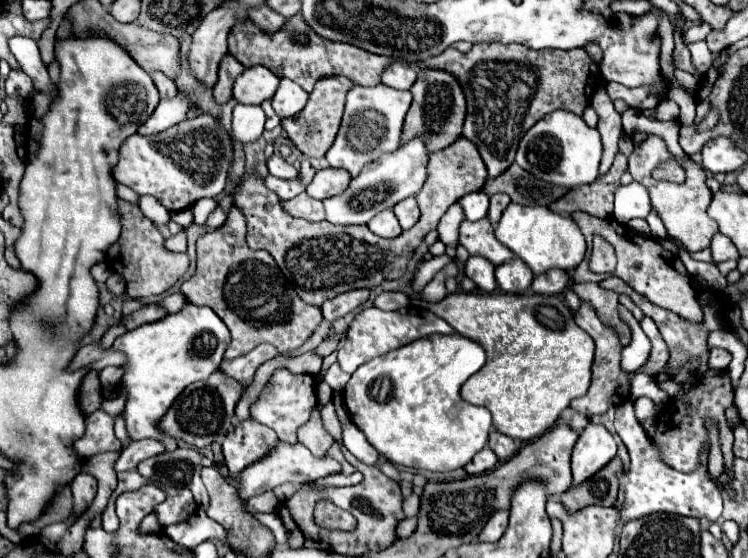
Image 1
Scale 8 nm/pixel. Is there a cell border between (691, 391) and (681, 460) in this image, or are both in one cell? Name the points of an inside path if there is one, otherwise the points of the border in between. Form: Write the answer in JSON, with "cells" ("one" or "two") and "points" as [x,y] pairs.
{"cells":"one","points":[[694,442]]}

